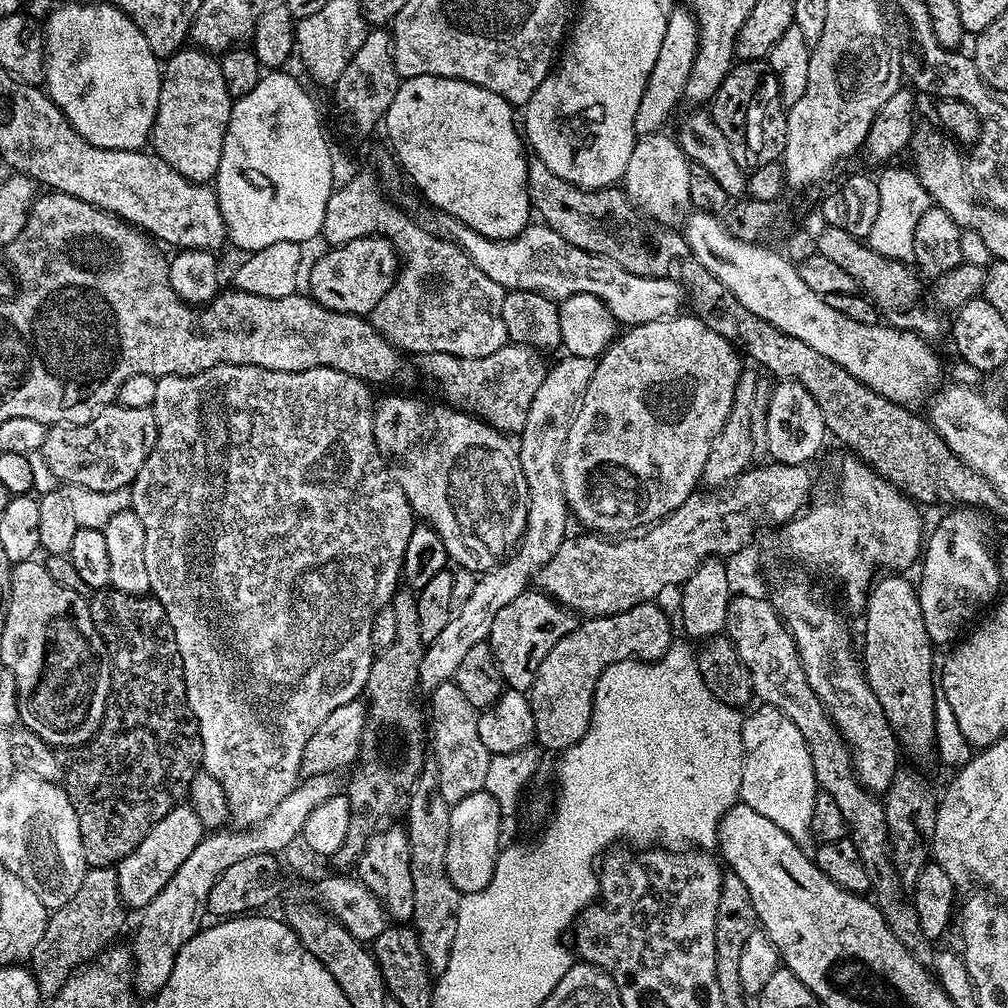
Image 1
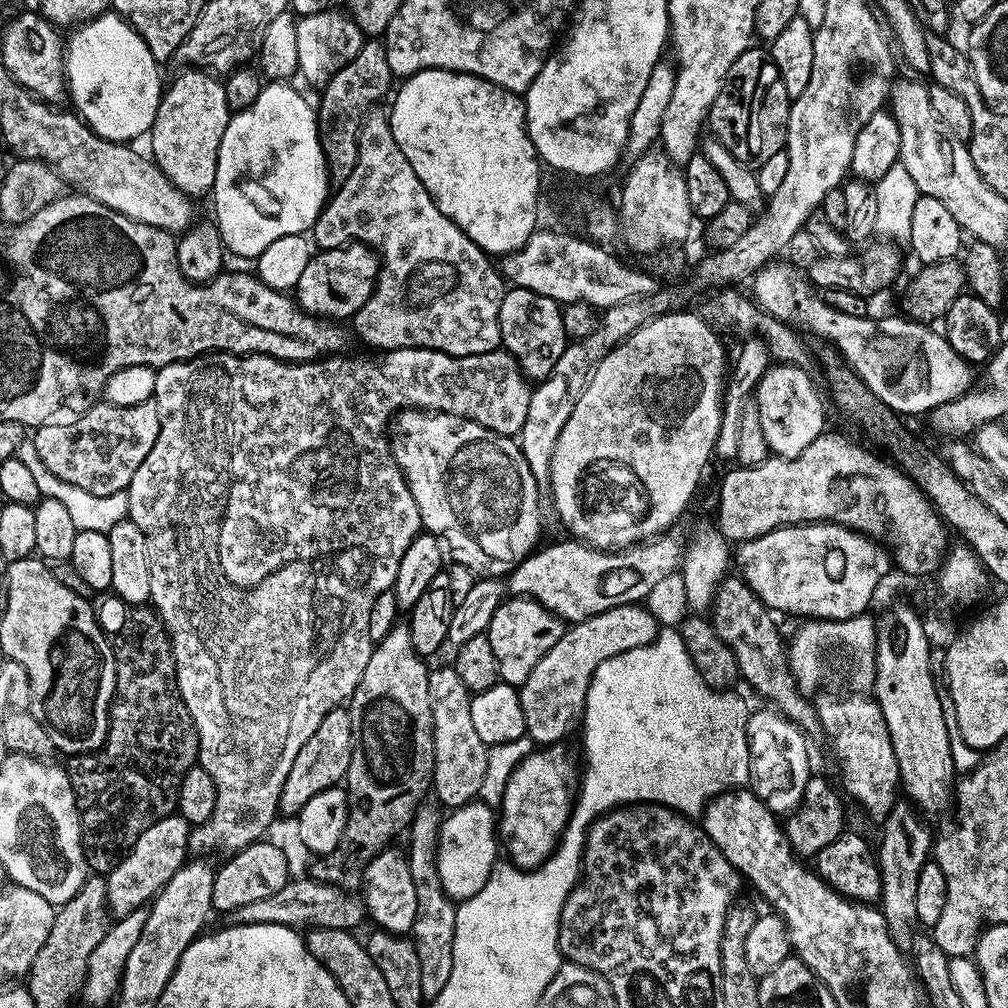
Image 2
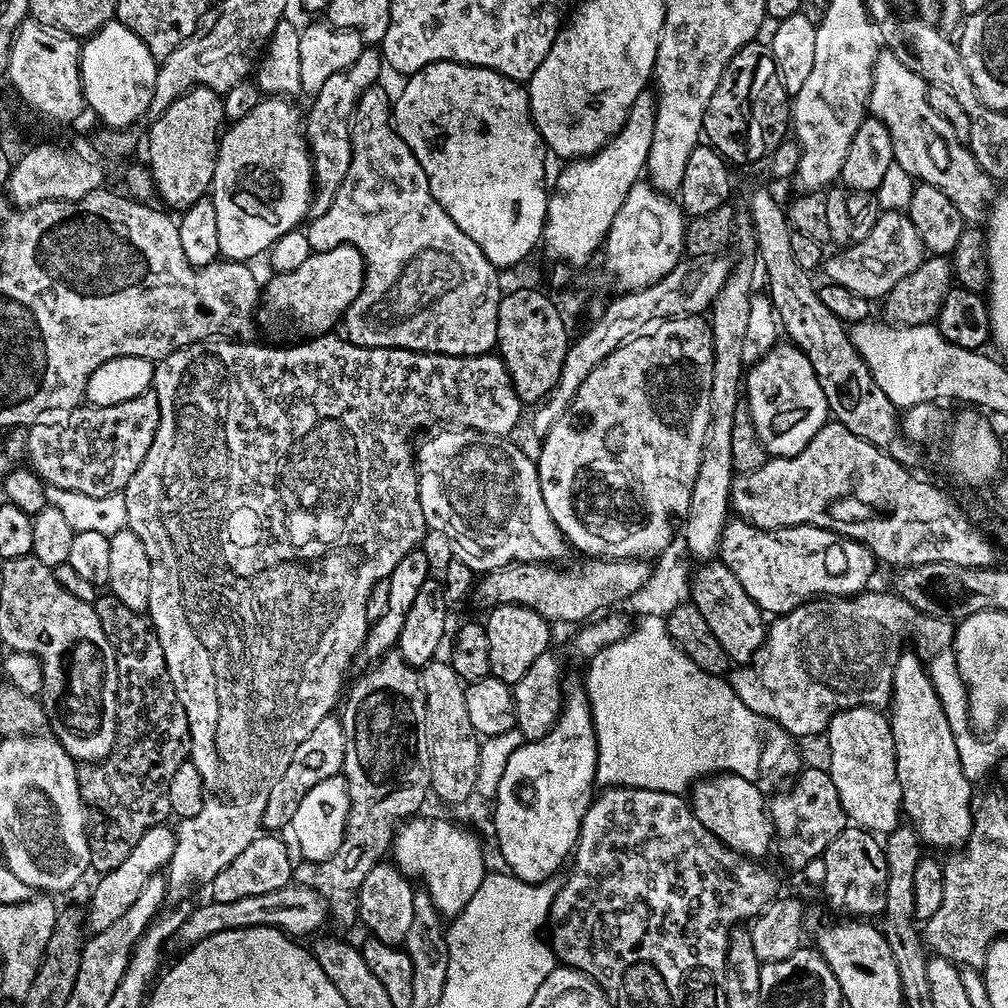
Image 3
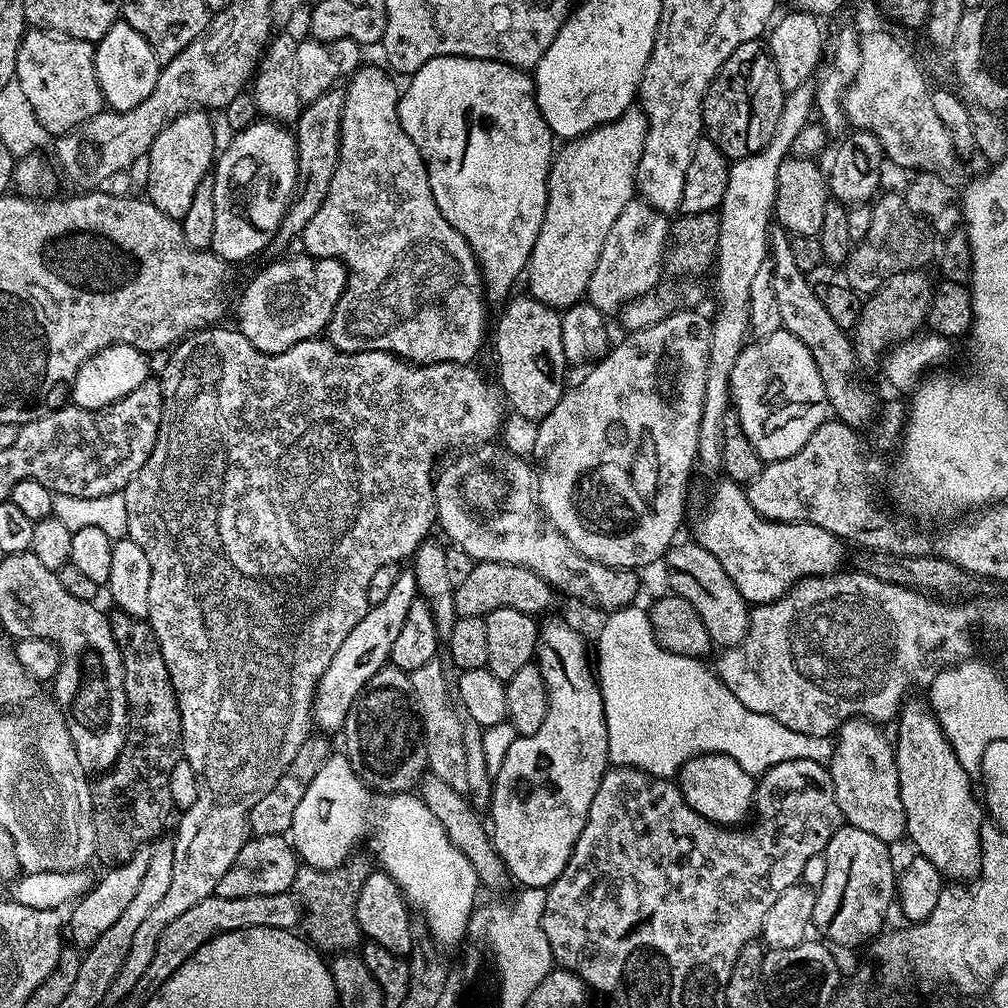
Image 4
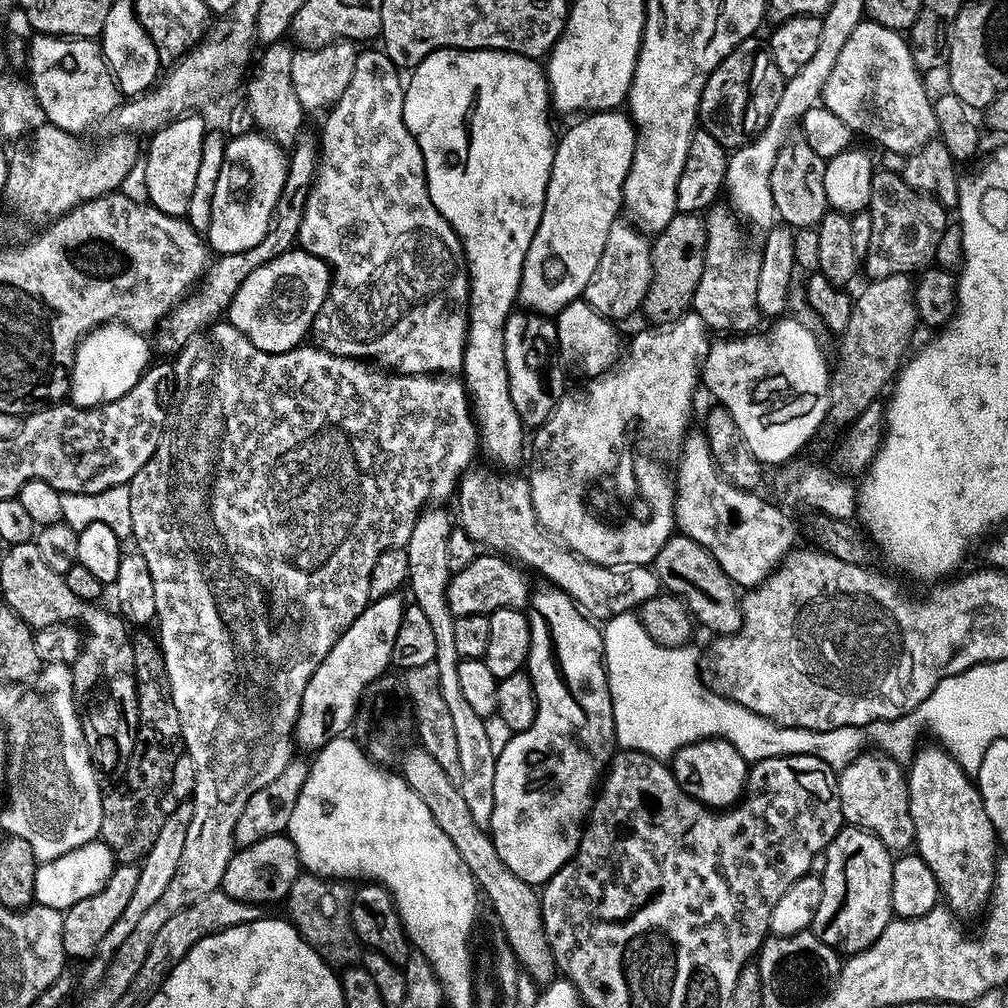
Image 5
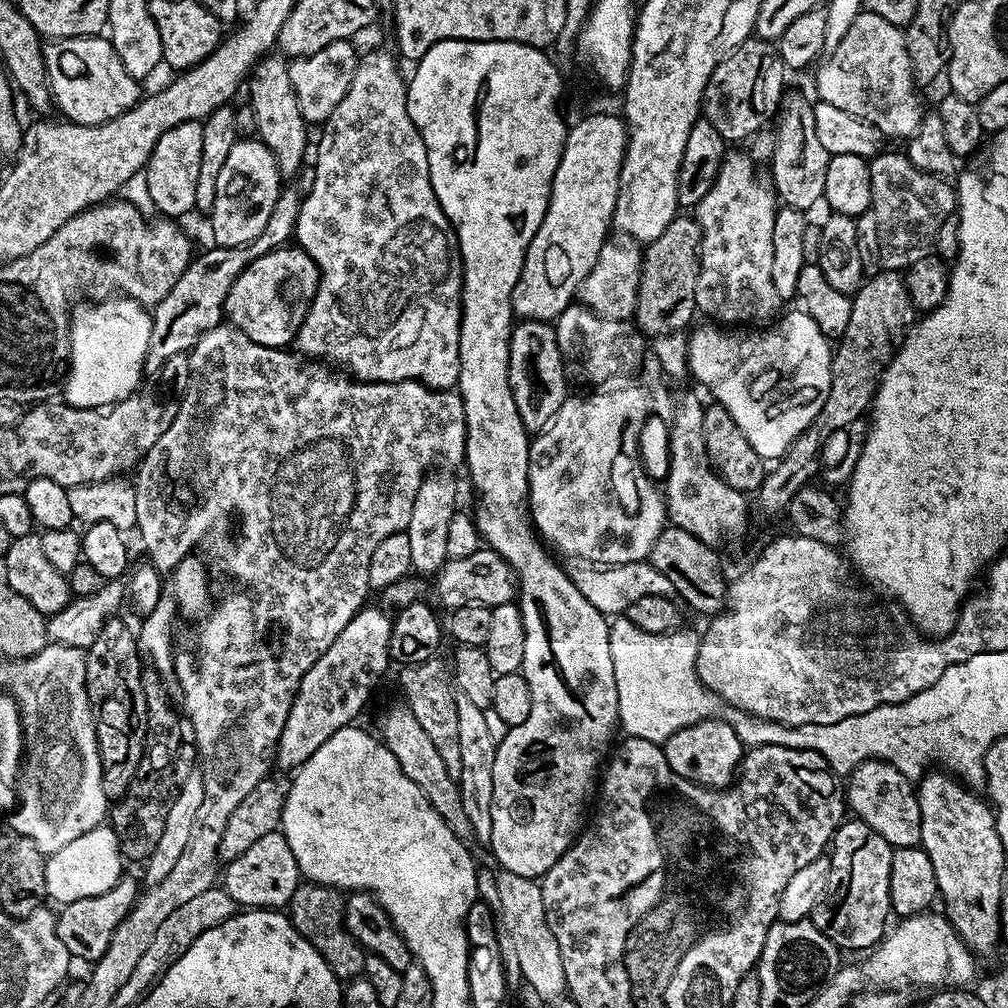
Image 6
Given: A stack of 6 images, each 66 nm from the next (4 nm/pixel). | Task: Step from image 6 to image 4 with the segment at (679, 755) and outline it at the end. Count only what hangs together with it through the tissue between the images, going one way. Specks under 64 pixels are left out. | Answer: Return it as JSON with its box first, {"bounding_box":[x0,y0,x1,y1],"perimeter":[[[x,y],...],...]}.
{"bounding_box":[678,754,758,826],"perimeter":[[[702,754],[688,760],[680,767],[678,773],[678,787],[680,793],[684,795],[684,800],[698,814],[702,814],[704,818],[715,824],[725,826],[740,826],[745,823],[744,819],[749,819],[750,813],[754,808],[754,797],[758,792],[757,781],[746,770],[742,770],[742,766],[738,766],[738,762],[734,762],[734,758],[730,758],[726,754]]]}

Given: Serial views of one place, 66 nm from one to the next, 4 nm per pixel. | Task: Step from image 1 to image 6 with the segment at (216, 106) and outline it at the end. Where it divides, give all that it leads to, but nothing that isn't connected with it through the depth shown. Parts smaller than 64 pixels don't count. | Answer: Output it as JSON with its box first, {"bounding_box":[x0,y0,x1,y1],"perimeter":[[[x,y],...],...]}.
{"bounding_box":[142,120,203,218],"perimeter":[[[198,120],[174,126],[174,130],[166,130],[166,134],[158,138],[158,146],[154,146],[150,154],[142,180],[148,183],[148,196],[161,217],[180,218],[176,216],[195,209],[194,190],[198,190],[198,166],[202,166],[203,129],[203,123]]]}

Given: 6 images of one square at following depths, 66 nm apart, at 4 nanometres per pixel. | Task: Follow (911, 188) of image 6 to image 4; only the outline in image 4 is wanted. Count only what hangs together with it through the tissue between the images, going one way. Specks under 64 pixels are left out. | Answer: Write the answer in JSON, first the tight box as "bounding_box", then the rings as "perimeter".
{"bounding_box":[846,191,938,294],"perimeter":[[[885,191],[872,204],[870,230],[866,230],[846,261],[848,284],[861,294],[877,292],[885,282],[894,278],[894,274],[927,269],[937,252],[938,240],[932,225],[912,212],[907,199],[899,191]]]}

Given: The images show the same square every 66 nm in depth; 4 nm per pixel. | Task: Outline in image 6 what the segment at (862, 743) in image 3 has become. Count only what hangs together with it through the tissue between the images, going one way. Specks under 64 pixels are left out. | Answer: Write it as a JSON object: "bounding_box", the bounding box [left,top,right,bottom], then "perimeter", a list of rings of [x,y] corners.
{"bounding_box":[846,760,922,848],"perimeter":[[[867,760],[852,769],[847,777],[846,804],[870,830],[882,834],[886,842],[897,848],[915,848],[922,838],[922,814],[918,810],[918,798],[913,781],[890,766],[885,760]]]}

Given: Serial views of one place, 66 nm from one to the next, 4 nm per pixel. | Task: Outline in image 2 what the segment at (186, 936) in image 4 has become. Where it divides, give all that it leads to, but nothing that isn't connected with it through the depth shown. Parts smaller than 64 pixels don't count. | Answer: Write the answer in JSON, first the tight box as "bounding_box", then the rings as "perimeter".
{"bounding_box":[234,878,366,930],"perimeter":[[[305,878],[305,880],[289,879],[278,894],[270,894],[270,898],[261,898],[258,902],[249,902],[234,913],[235,923],[238,924],[281,924],[287,928],[303,929],[303,924],[308,924],[309,929],[314,928],[342,928],[356,930],[360,923],[365,923],[366,913],[363,899],[356,894],[345,894],[334,884],[324,884],[321,880]]]}

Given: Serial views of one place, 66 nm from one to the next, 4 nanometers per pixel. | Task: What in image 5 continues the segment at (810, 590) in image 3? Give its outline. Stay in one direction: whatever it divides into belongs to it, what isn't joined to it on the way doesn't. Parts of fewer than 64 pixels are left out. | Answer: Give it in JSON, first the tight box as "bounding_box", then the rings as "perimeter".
{"bounding_box":[674,430,798,590],"perimeter":[[[692,430],[689,431],[688,435],[684,437],[684,443],[679,449],[678,455],[680,455],[680,465],[677,466],[676,472],[674,468],[674,487],[676,489],[676,505],[674,506],[674,514],[676,515],[676,528],[679,529],[683,535],[689,536],[694,542],[701,544],[706,551],[711,554],[714,559],[718,562],[718,566],[722,566],[722,570],[726,575],[732,579],[732,583],[739,586],[744,590],[751,590],[764,581],[767,576],[771,576],[785,560],[788,559],[790,553],[797,547],[796,544],[796,532],[798,536],[798,524],[791,520],[786,513],[783,512],[785,509],[783,507],[775,508],[768,500],[763,500],[762,497],[756,496],[755,491],[739,488],[734,486],[726,477],[721,476],[719,468],[716,467],[714,458],[712,457],[712,451],[708,445],[708,436],[702,430]]]}

